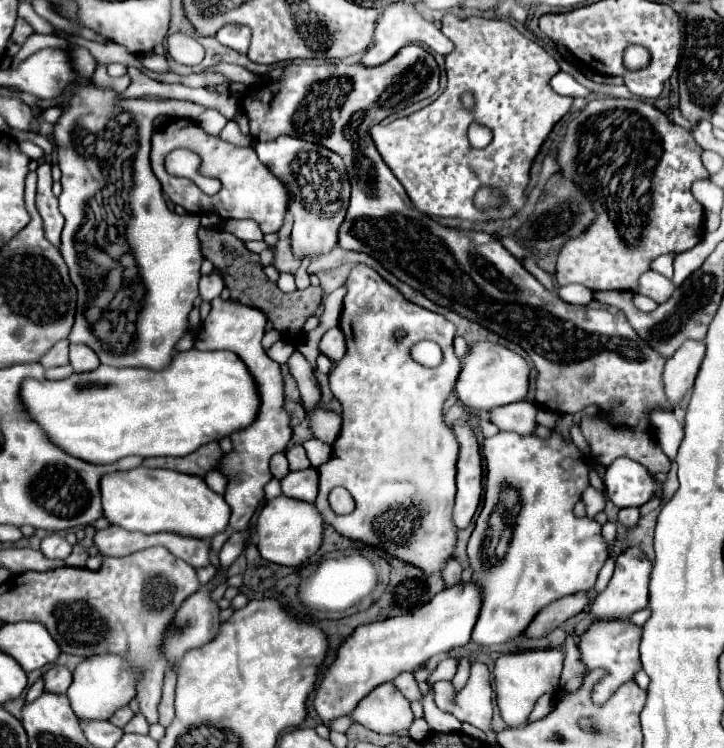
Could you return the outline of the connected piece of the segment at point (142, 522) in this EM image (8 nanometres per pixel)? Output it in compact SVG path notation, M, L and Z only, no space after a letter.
M138 466L128 472L112 472L102 476L102 508L110 524L130 532L174 532L180 536L208 540L228 528L230 506L220 494L210 490L200 476L190 476L166 468Z

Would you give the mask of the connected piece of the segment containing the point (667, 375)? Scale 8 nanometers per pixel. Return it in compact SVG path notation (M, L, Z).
M688 340L682 348L678 348L678 352L670 360L666 360L662 376L664 376L664 392L666 398L670 400L672 410L682 404L686 390L694 386L694 378L704 360L704 350L706 350L704 342Z

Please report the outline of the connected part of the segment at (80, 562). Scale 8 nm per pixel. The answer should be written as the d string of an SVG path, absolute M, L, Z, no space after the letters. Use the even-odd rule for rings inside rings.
M75 544L72 553L66 558L65 564L71 567L82 567L85 565L85 558L87 556L87 551L79 544Z

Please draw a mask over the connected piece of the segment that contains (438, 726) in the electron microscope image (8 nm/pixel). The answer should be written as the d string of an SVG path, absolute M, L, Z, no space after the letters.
M432 686L426 697L422 699L423 718L432 732L454 732L461 730L462 723L450 714L444 714L434 703L434 692Z

